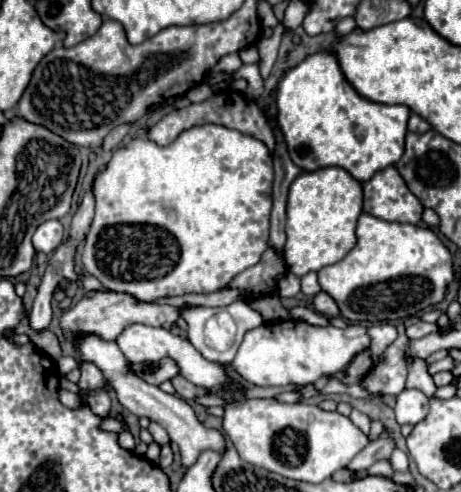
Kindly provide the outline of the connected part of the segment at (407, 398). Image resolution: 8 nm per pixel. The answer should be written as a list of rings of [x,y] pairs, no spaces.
[[[404,389],[398,395],[396,407],[394,407],[396,421],[400,425],[406,425],[406,423],[416,425],[418,421],[422,421],[428,415],[428,403],[430,403],[430,399],[420,389]]]

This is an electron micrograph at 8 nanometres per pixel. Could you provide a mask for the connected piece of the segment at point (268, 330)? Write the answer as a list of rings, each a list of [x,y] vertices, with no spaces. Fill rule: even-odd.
[[[280,321],[266,323],[248,331],[244,337],[232,367],[248,383],[260,387],[282,387],[282,385],[308,385],[320,377],[332,377],[338,371],[344,371],[348,363],[370,347],[368,329],[362,325],[346,325],[342,329],[326,325],[316,327],[304,321]]]

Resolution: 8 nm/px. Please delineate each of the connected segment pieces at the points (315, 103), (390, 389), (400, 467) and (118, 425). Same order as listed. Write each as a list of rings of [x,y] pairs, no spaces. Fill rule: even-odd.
[[[332,53],[308,55],[298,67],[288,71],[276,89],[276,107],[276,121],[286,139],[290,159],[304,171],[344,167],[356,181],[364,183],[374,173],[394,165],[404,153],[404,137],[410,109],[406,105],[382,105],[360,97],[354,87],[344,79],[336,55]]]
[[[404,322],[397,326],[398,339],[388,345],[388,349],[380,355],[378,367],[372,369],[362,381],[360,387],[374,395],[398,395],[408,377],[406,359],[408,359],[408,337],[405,333]]]
[[[396,449],[390,457],[390,465],[392,465],[394,471],[406,471],[408,469],[408,455],[404,451]]]
[[[108,417],[103,420],[100,424],[100,429],[103,431],[110,431],[115,433],[120,433],[120,431],[127,430],[128,427],[121,421],[113,417]]]

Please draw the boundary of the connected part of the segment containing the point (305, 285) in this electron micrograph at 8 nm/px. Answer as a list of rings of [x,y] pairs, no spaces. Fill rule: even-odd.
[[[308,273],[300,281],[302,281],[302,293],[304,295],[314,297],[316,293],[320,293],[320,285],[318,285],[318,279],[316,279],[316,273]]]

